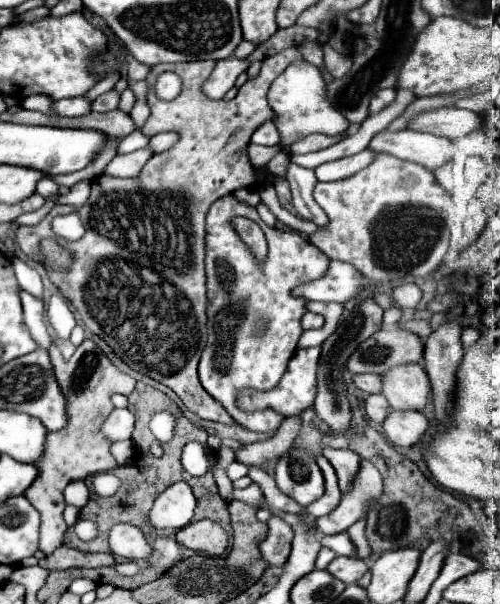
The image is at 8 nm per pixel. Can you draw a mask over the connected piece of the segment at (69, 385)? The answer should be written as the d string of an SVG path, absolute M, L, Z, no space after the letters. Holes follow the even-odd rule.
M86 339L68 361L62 359L56 345L52 345L48 353L60 389L68 401L68 425L58 433L50 433L50 437L46 439L46 457L38 463L40 469L38 481L34 481L34 485L24 493L24 497L38 509L42 517L40 551L44 555L52 555L64 543L64 533L68 529L68 525L62 519L62 511L66 507L62 495L64 487L72 481L84 481L90 475L112 471L118 467L116 459L110 453L110 441L104 439L100 427L114 409L112 395L114 393L128 395L136 385L136 379L114 367L92 339ZM76 417L80 417L80 421L76 421Z

